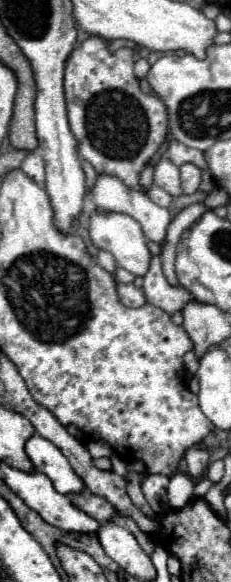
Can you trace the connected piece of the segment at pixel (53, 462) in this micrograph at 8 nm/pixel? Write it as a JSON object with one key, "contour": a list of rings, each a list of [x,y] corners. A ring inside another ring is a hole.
{"contour":[[[34,434],[26,442],[26,454],[30,456],[34,468],[38,472],[44,472],[52,480],[54,488],[60,494],[70,496],[84,490],[84,482],[80,480],[80,476],[72,470],[66,456],[50,440]]]}

